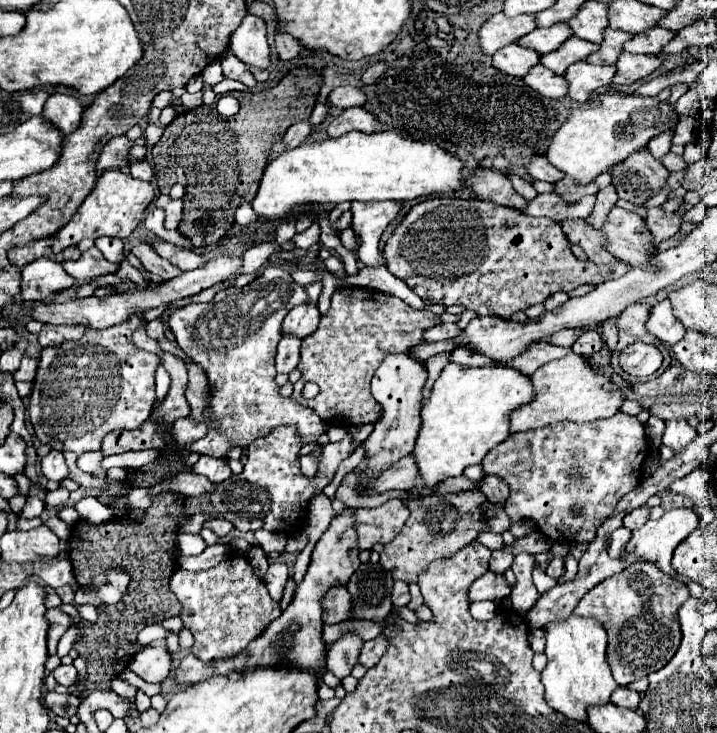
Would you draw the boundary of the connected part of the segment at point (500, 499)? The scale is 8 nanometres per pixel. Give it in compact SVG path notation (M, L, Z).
M485 476L481 492L489 498L491 504L499 504L499 506L505 506L505 502L509 498L507 484L501 478L497 478L497 476Z

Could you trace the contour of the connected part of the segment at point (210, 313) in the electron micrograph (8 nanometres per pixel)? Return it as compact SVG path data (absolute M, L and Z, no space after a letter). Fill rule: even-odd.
M265 268L257 280L243 288L219 290L207 304L187 304L169 314L169 328L175 334L179 348L199 366L203 366L209 380L211 406L203 410L209 424L209 414L219 418L221 432L209 426L205 438L189 446L191 452L225 458L231 444L249 446L253 440L267 436L275 426L297 426L299 436L315 442L323 432L323 420L291 398L279 396L275 382L275 354L281 340L281 322L285 314L305 302L305 286L291 278L283 268Z

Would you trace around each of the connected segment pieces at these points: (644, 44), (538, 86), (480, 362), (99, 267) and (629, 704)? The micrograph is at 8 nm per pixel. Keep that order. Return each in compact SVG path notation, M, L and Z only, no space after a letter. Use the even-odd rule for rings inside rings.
M661 26L647 30L645 34L637 34L637 38L625 42L623 50L625 52L633 52L633 54L657 54L661 56L663 46L675 36L675 32L665 30Z
M535 66L525 78L525 84L533 90L537 90L541 96L547 98L563 98L567 96L567 82L563 76L553 74L549 68L545 66Z
M466 347L455 349L450 354L450 362L456 362L469 367L492 366L496 362Z
M93 246L93 248L89 248L87 252L83 252L77 262L73 262L73 260L63 262L63 268L65 268L77 282L83 284L83 282L91 282L93 278L103 276L103 274L115 274L115 272L119 270L119 264L105 260L105 256L101 254L101 250Z
M619 686L615 692L613 692L613 696L611 696L611 702L615 704L615 706L621 706L621 708L629 708L629 710L633 710L633 708L639 708L639 692L633 692L633 690L629 690L629 688L625 688L625 686Z

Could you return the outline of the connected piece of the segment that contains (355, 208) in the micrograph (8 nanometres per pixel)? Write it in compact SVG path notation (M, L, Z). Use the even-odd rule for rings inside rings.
M353 202L351 214L353 222L351 228L355 236L359 238L357 258L365 266L381 266L381 254L379 254L379 238L389 226L391 220L399 214L403 204L399 202Z

